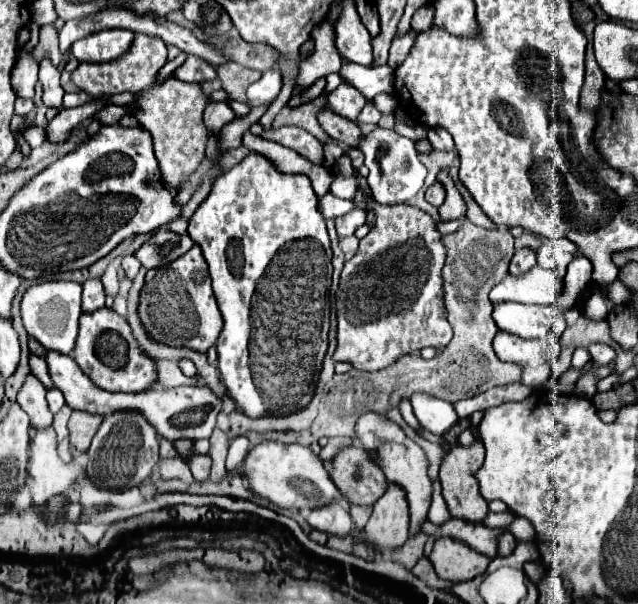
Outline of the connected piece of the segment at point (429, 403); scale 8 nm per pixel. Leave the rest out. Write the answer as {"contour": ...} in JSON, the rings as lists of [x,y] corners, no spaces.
{"contour":[[[425,393],[413,395],[411,405],[413,405],[417,419],[421,421],[421,427],[435,433],[435,435],[445,435],[461,421],[461,417],[457,415],[457,411],[451,403],[429,397]]]}

